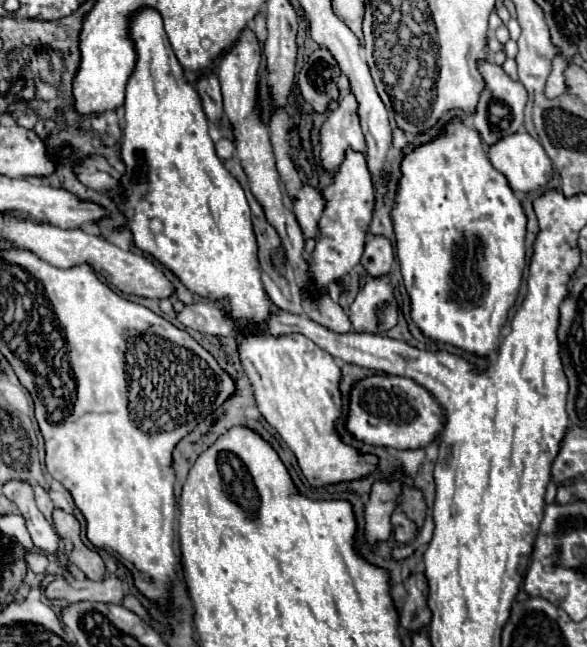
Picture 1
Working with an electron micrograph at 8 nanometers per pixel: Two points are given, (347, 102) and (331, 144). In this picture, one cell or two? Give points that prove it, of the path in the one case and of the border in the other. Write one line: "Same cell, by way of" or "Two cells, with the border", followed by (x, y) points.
Same cell, by way of (337, 123)

